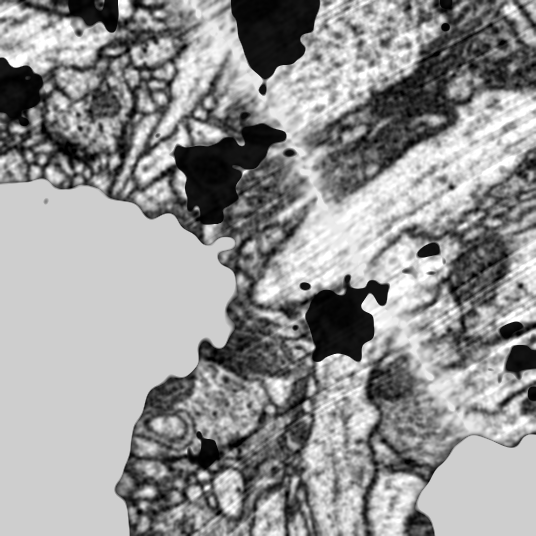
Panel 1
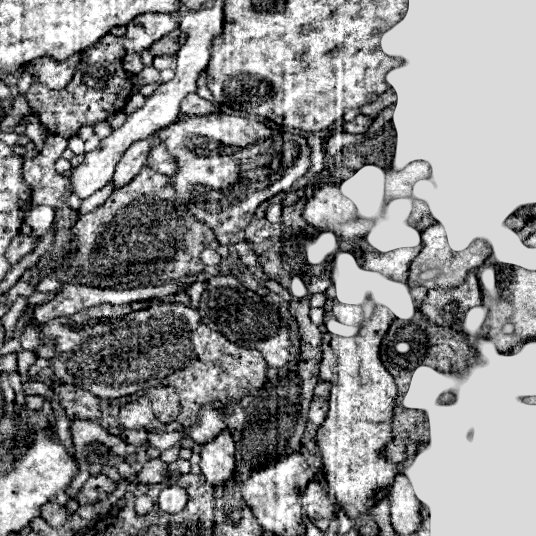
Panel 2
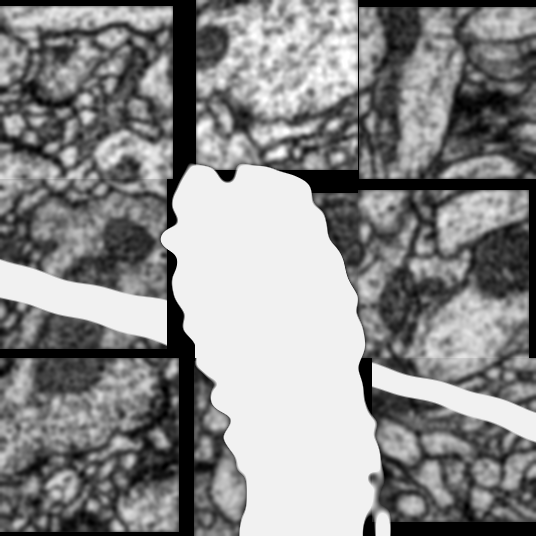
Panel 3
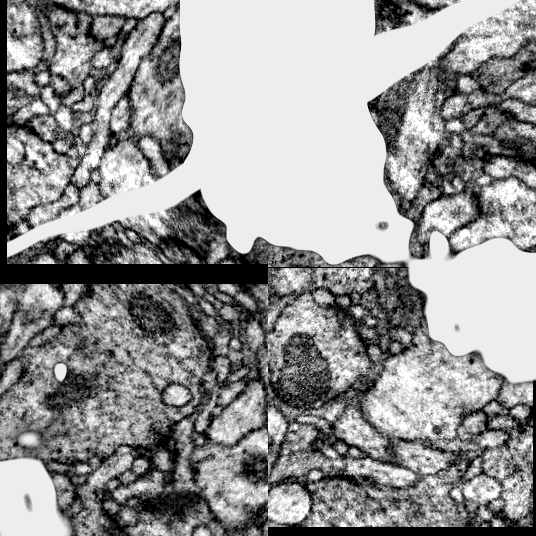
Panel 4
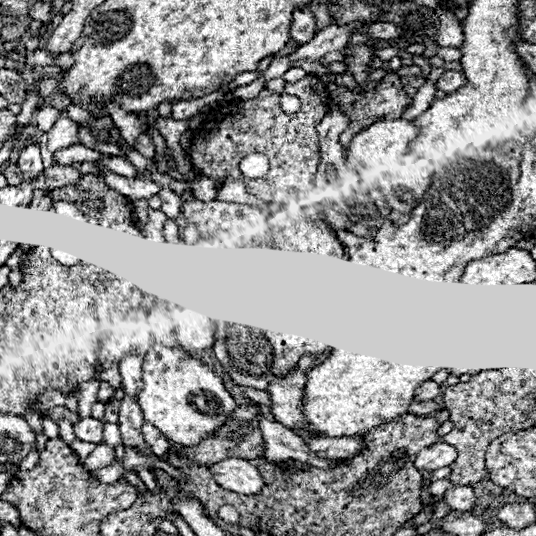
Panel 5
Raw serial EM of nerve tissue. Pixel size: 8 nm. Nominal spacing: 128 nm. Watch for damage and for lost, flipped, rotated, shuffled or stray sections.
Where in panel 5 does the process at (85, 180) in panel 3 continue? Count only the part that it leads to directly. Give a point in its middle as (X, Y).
(30, 161)

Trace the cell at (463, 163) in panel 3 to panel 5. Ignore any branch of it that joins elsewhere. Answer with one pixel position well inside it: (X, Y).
(376, 150)

